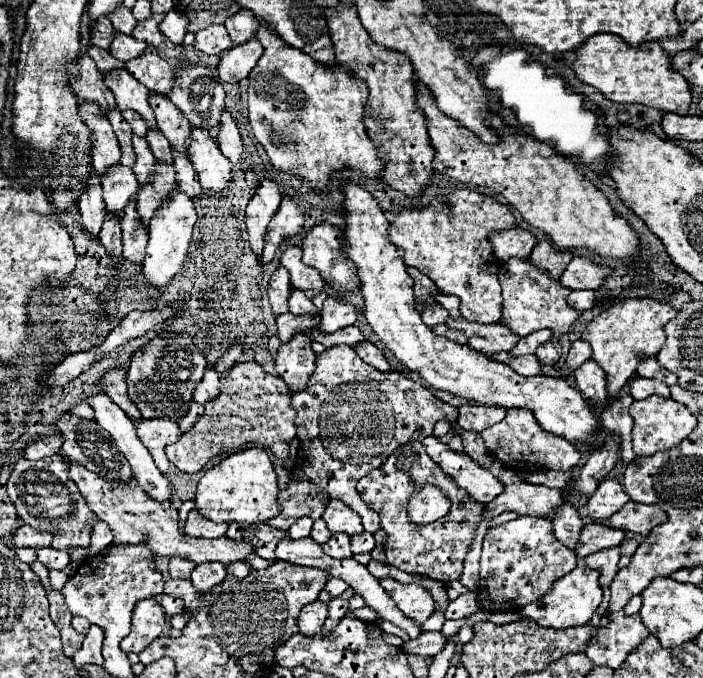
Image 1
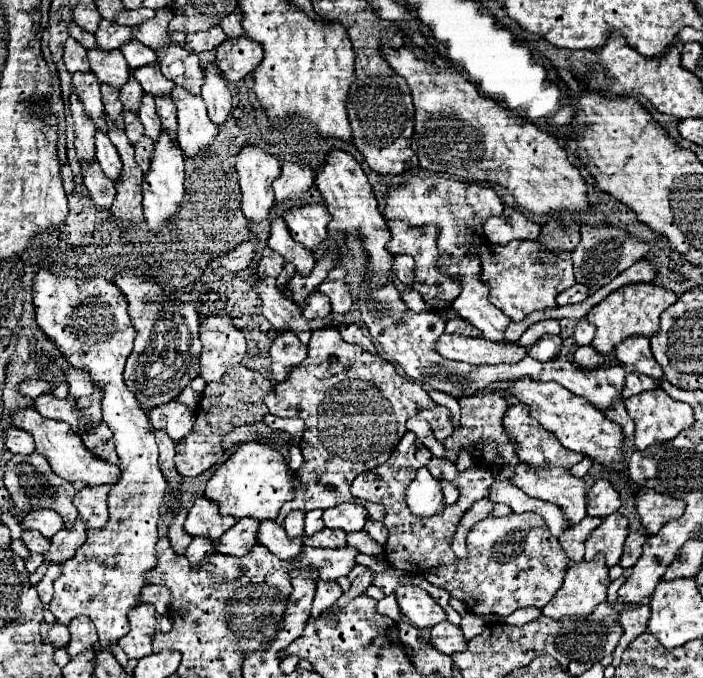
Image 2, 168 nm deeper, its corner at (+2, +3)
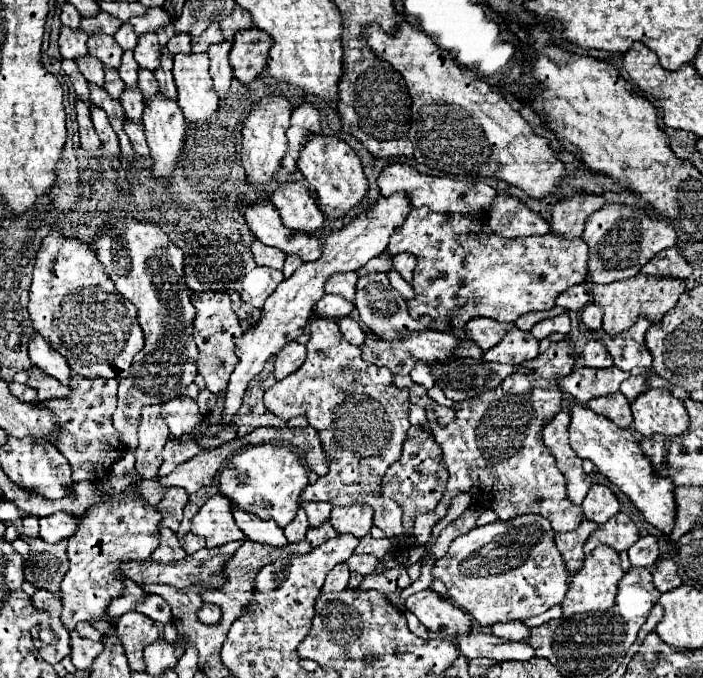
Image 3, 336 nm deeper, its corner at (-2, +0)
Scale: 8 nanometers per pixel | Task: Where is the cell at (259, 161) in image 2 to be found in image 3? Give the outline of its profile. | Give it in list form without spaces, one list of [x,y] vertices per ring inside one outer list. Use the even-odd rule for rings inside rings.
[[[267,95],[263,97],[247,115],[243,125],[243,151],[241,161],[247,173],[247,181],[253,185],[269,185],[273,181],[273,173],[279,169],[281,159],[287,151],[287,137],[285,131],[289,127],[291,105],[281,95]]]

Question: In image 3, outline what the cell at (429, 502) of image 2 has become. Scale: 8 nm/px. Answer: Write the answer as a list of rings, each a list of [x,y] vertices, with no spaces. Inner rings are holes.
[[[565,337],[553,343],[535,361],[523,363],[533,375],[541,379],[531,379],[525,373],[511,373],[499,387],[489,389],[473,399],[455,403],[455,419],[449,425],[439,425],[435,421],[433,407],[427,407],[427,419],[435,441],[443,449],[443,463],[449,469],[449,483],[439,505],[425,515],[415,519],[415,541],[425,545],[431,537],[433,527],[447,515],[451,499],[459,493],[471,493],[473,505],[477,509],[491,509],[501,521],[509,521],[523,513],[537,513],[551,521],[555,533],[565,533],[579,527],[583,519],[581,505],[573,505],[565,495],[565,479],[555,467],[551,453],[543,449],[543,421],[563,407],[563,393],[555,381],[571,373],[577,363],[577,353],[573,343]]]

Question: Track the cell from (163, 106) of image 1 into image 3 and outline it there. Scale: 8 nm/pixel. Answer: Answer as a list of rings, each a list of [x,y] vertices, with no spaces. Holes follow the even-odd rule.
[[[145,33],[143,37],[137,39],[137,47],[135,47],[135,61],[141,67],[147,67],[151,71],[155,71],[159,67],[159,53],[161,45],[157,41],[157,33]]]

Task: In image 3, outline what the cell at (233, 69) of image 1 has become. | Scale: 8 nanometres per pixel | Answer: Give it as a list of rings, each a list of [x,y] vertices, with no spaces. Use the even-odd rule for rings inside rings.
[[[257,27],[235,33],[229,61],[233,75],[241,83],[251,83],[267,65],[267,53],[271,49],[271,37]]]

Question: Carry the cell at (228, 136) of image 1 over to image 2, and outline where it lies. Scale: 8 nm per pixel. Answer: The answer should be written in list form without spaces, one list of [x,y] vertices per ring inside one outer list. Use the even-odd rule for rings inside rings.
[[[215,60],[205,66],[205,84],[201,88],[201,98],[207,104],[209,118],[217,126],[223,126],[231,112],[231,92],[227,88],[225,80],[219,76],[219,72],[215,68]]]

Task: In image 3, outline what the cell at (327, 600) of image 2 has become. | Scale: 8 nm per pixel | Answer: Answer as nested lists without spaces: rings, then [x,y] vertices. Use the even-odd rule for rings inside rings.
[[[339,563],[339,565],[335,565],[331,571],[329,571],[329,575],[327,575],[327,579],[325,579],[325,583],[323,583],[323,593],[335,593],[335,591],[343,591],[343,587],[347,587],[347,581],[349,581],[349,569],[347,569],[347,565],[345,563]]]

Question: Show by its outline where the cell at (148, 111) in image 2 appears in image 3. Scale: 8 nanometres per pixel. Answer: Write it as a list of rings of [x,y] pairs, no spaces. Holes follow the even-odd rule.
[[[139,67],[139,89],[143,91],[143,97],[147,101],[147,97],[151,97],[153,93],[157,93],[157,81],[155,75],[149,69]]]

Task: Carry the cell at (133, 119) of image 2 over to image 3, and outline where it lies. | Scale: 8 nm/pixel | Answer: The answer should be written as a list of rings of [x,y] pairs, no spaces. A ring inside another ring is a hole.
[[[125,87],[123,89],[123,97],[119,97],[123,109],[125,109],[125,115],[127,119],[135,121],[135,123],[141,123],[141,113],[143,113],[143,95],[141,95],[141,89],[139,87]]]

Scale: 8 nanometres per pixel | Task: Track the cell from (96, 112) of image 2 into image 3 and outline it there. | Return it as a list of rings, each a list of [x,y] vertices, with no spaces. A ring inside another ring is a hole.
[[[83,55],[83,57],[75,59],[75,63],[77,63],[79,71],[83,73],[83,77],[85,77],[87,81],[103,87],[103,75],[105,75],[105,73],[103,73],[103,63],[101,63],[99,59],[95,59],[95,57],[91,57],[91,55]]]

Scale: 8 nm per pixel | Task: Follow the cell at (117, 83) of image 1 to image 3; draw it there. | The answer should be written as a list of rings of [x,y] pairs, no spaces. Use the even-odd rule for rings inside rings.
[[[105,33],[91,35],[87,41],[87,49],[93,57],[97,57],[101,63],[105,63],[109,67],[119,67],[119,63],[121,63],[123,49],[119,49],[117,41],[111,35],[105,35]]]

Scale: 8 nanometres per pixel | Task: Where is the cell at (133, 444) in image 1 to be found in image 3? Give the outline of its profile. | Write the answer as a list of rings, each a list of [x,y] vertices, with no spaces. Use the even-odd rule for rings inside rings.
[[[37,331],[33,333],[33,337],[29,341],[29,359],[33,365],[37,365],[39,369],[43,369],[47,375],[55,377],[63,385],[69,383],[71,369],[69,369],[67,361],[55,349],[51,349],[51,345]]]

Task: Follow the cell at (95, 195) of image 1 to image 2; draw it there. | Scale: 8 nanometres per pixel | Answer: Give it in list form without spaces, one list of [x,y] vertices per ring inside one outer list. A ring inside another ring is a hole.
[[[71,94],[71,116],[73,116],[73,128],[75,128],[73,146],[77,150],[77,160],[83,168],[83,162],[87,162],[87,158],[95,156],[95,140],[93,140],[95,126],[85,118],[83,106],[75,94]]]

